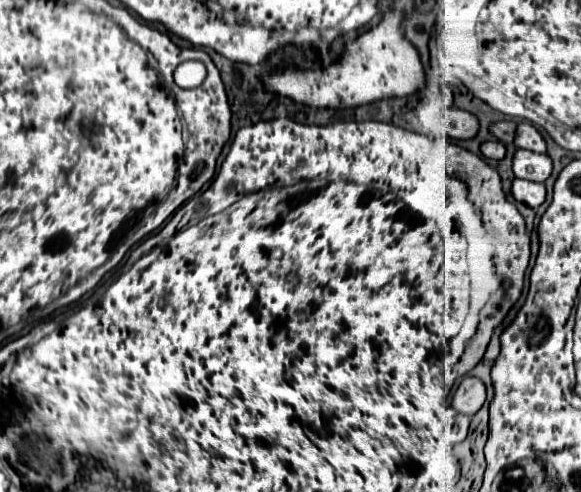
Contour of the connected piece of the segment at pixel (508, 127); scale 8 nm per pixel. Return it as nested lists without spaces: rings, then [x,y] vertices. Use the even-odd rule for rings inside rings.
[[[507,120],[497,122],[497,124],[491,126],[491,132],[493,132],[493,134],[497,136],[497,140],[503,142],[503,144],[511,144],[511,142],[513,142],[515,130],[517,130],[517,124],[515,124],[515,122],[507,122]]]

